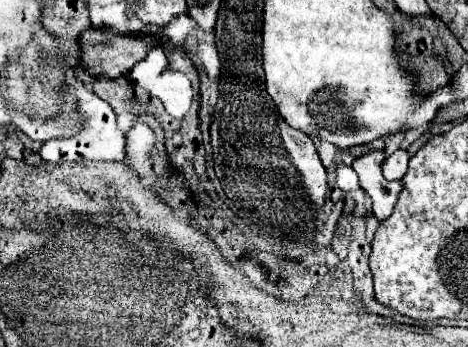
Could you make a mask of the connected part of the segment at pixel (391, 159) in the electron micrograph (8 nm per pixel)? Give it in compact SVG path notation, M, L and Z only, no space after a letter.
M397 149L393 155L389 155L383 161L383 177L387 181L403 179L403 175L407 173L407 163L409 163L409 153L403 149Z

